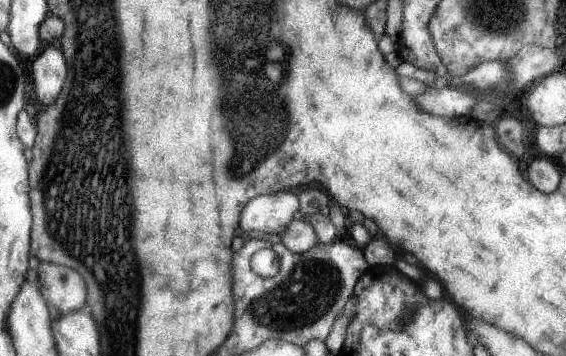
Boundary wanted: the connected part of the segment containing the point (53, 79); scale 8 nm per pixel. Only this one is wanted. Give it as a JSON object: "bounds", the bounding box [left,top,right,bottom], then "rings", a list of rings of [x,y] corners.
{"bounds":[31,47,67,105],"rings":[[[57,47],[43,49],[31,69],[31,81],[35,83],[35,95],[43,105],[49,105],[57,99],[65,75],[67,75],[67,57]]]}

